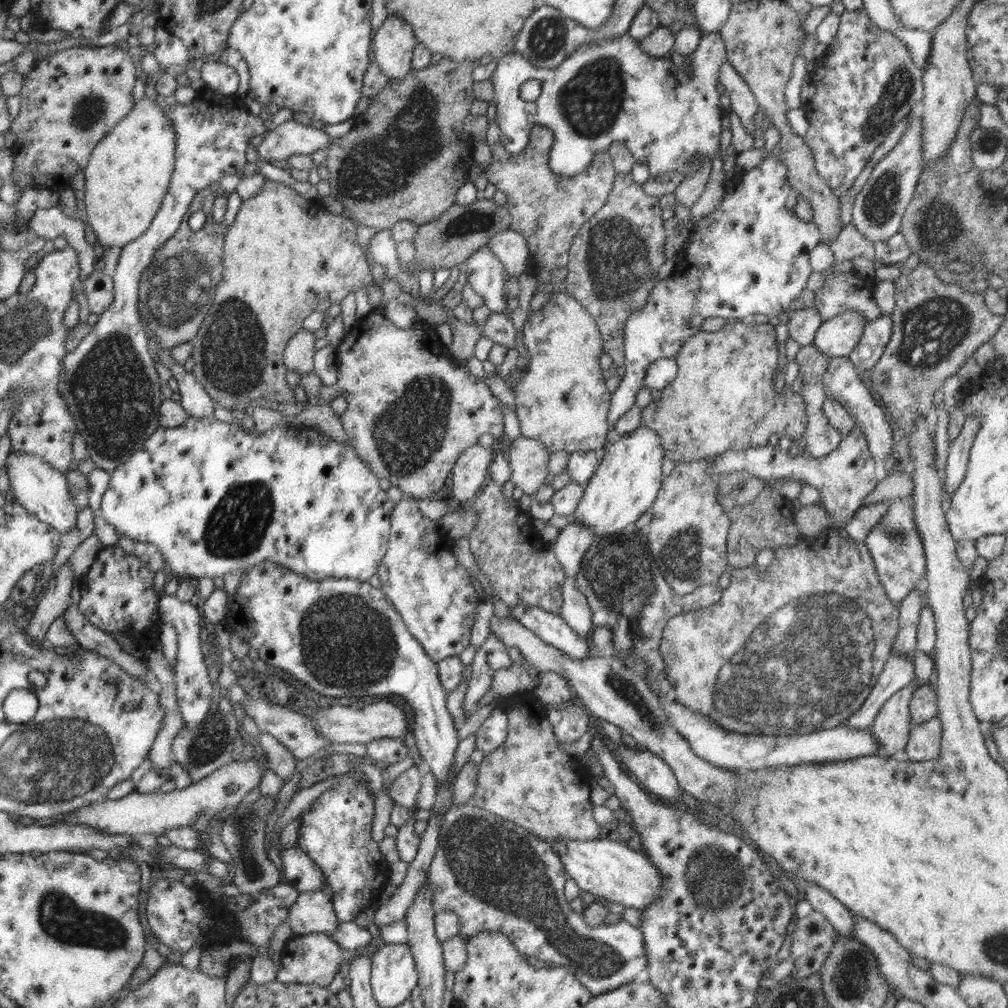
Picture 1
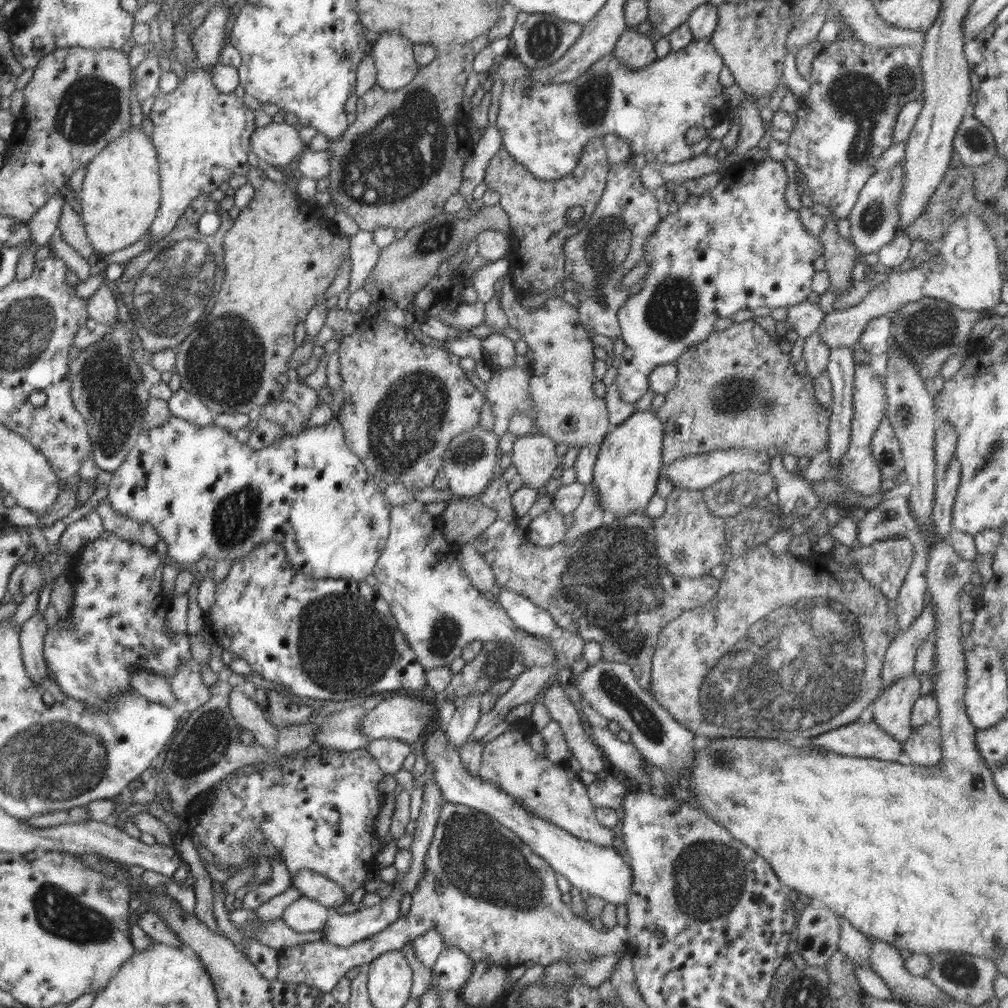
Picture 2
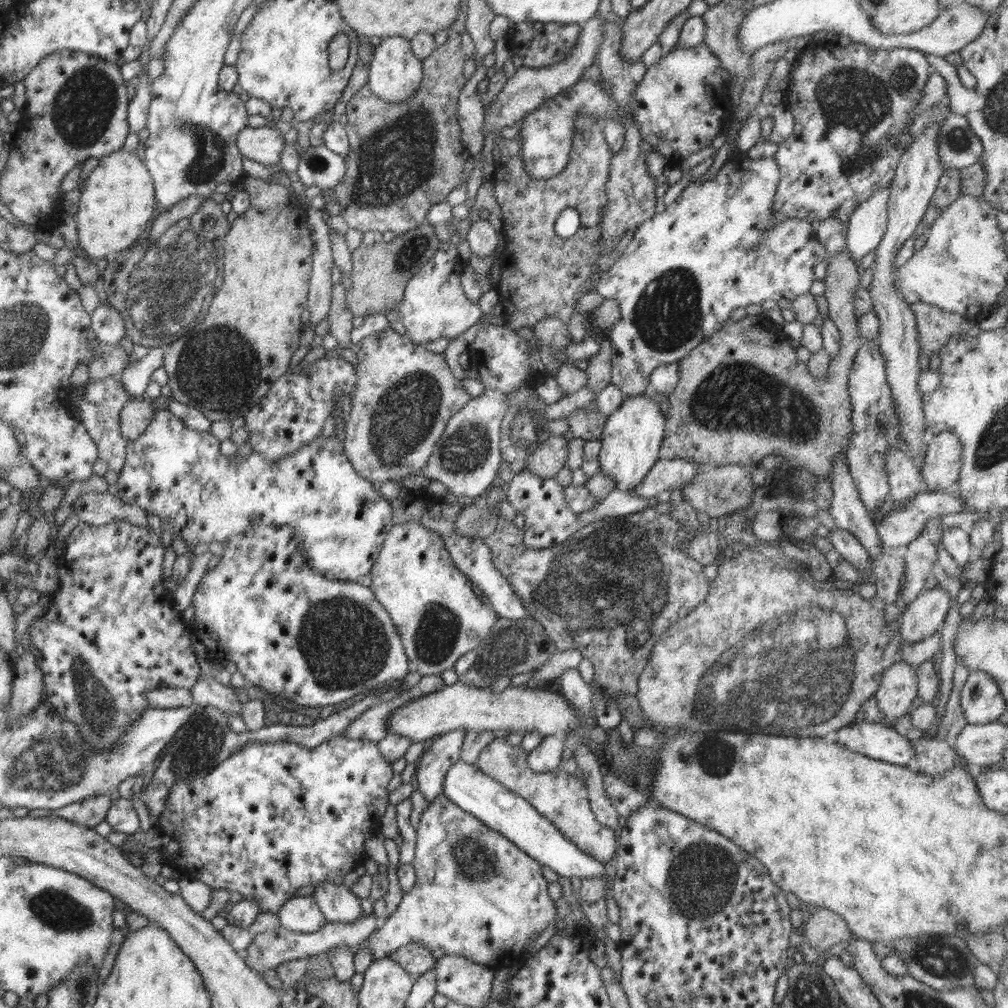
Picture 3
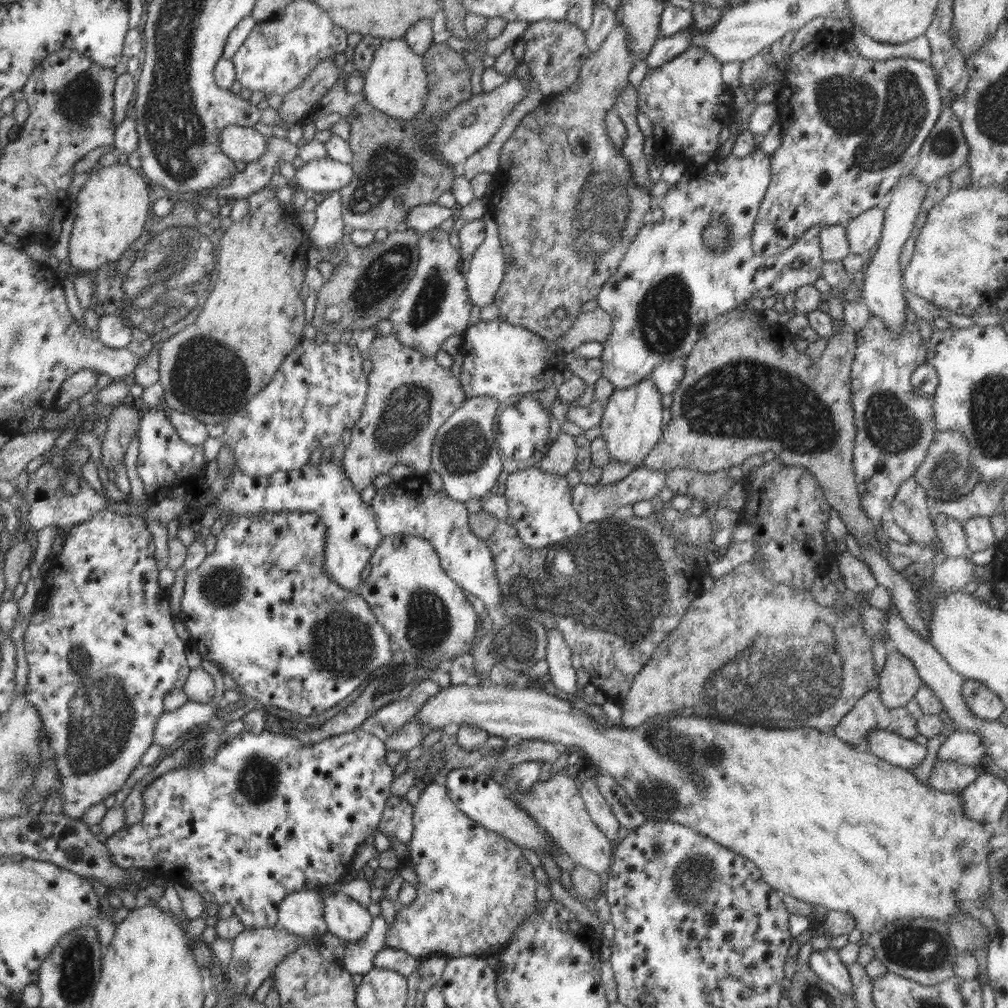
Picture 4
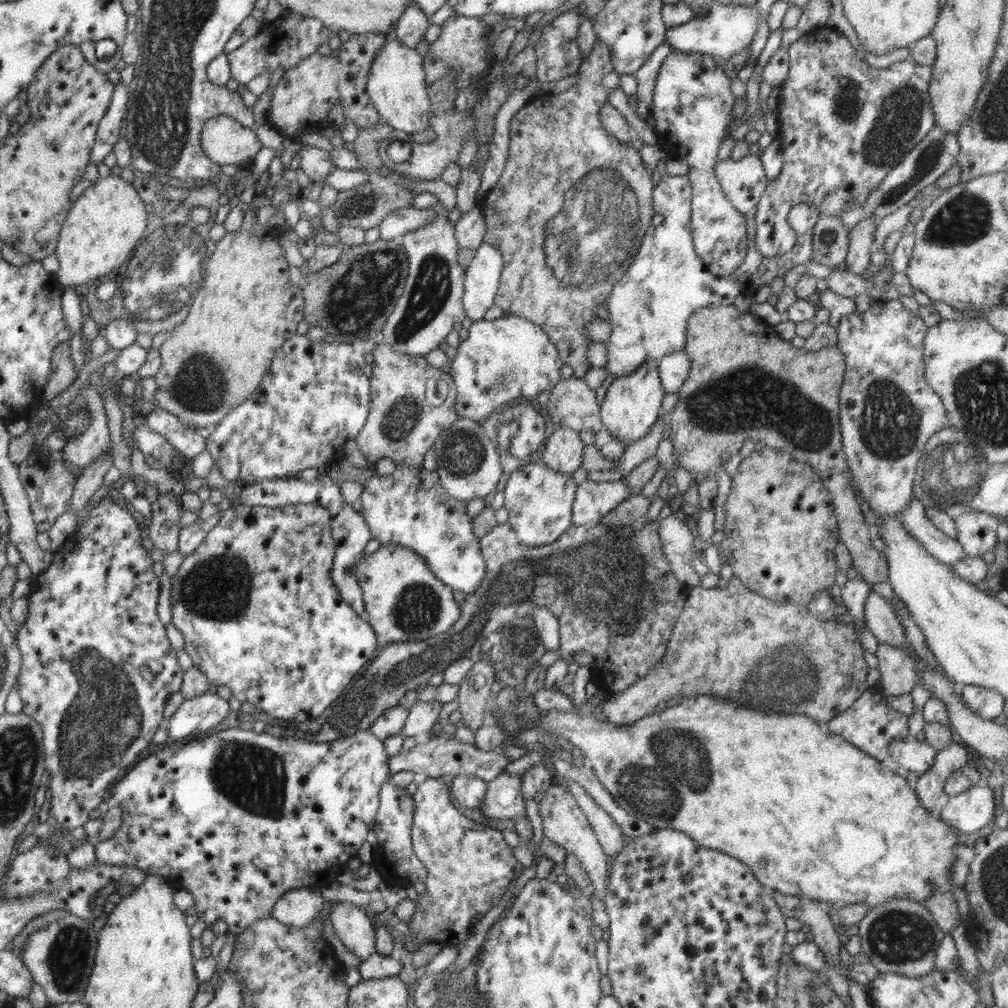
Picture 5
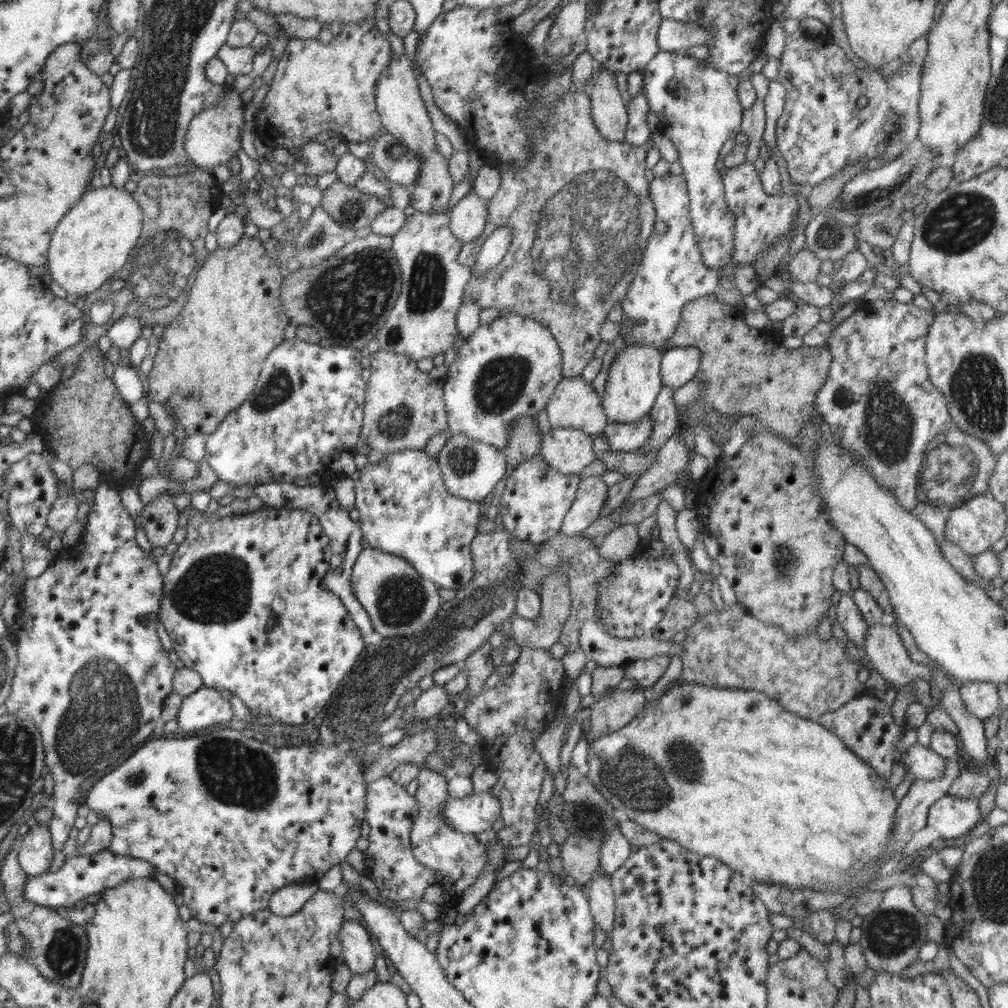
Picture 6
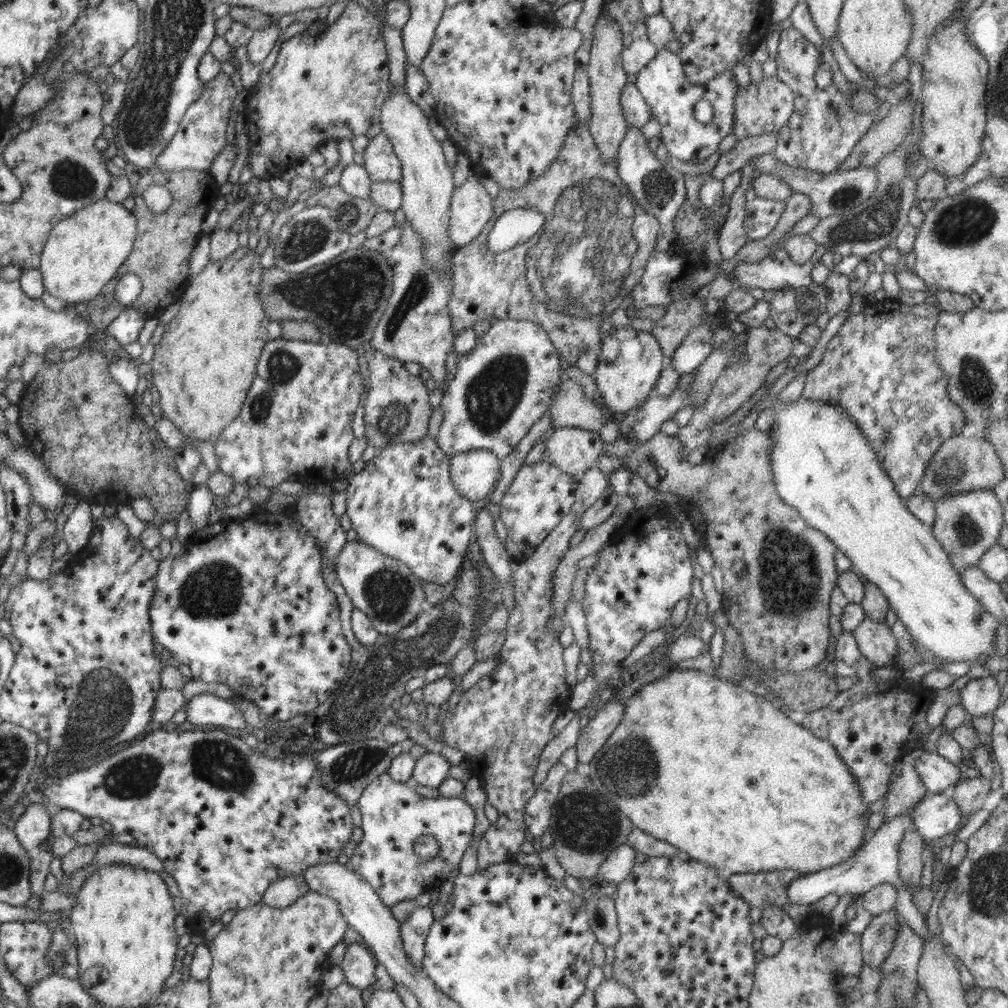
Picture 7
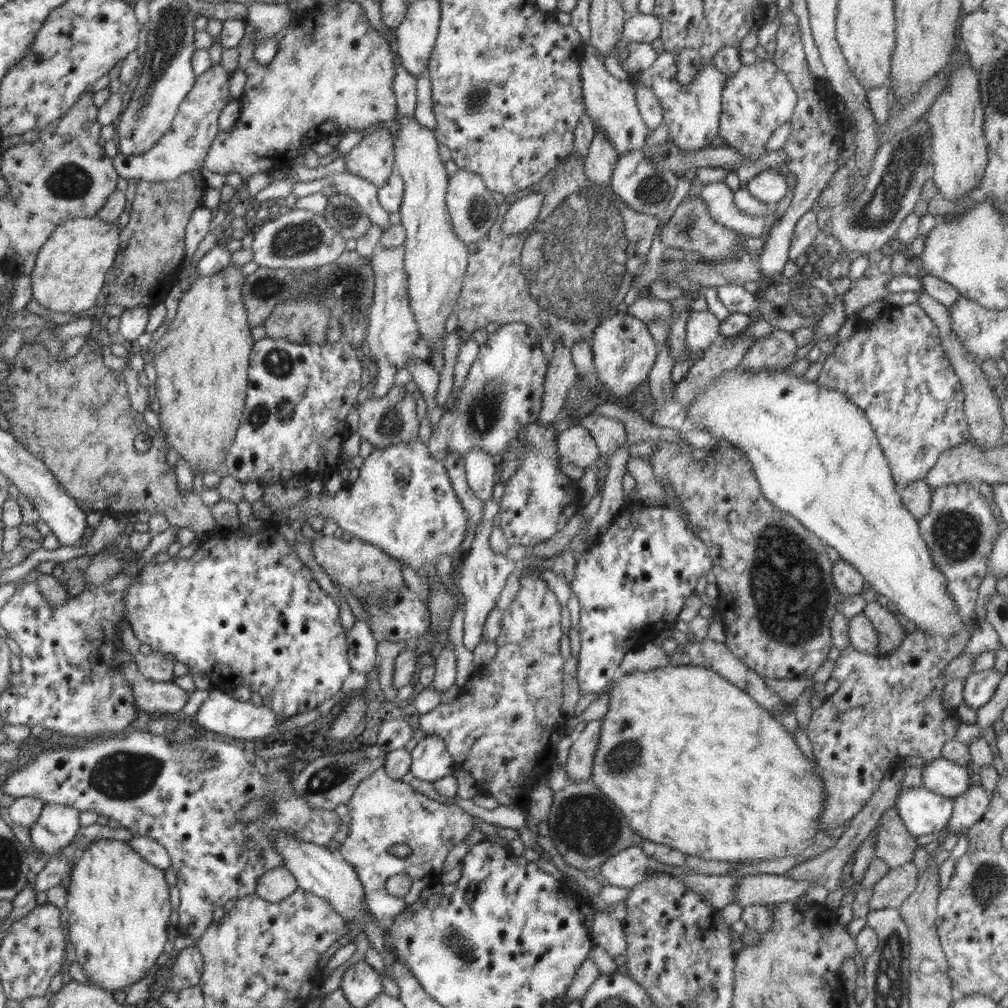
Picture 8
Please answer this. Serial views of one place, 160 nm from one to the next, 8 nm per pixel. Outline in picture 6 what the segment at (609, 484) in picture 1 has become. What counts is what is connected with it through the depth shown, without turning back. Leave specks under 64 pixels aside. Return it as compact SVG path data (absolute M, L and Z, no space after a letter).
M648 345L624 347L610 366L601 405L610 423L637 423L649 414L663 385L660 364L663 352Z

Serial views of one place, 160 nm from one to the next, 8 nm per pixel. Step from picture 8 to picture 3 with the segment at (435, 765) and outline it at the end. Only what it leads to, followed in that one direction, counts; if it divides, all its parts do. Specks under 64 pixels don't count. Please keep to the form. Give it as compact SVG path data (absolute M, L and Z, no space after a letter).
M443 792L437 794L422 812L416 829L416 854L411 864L416 875L414 888L403 893L398 908L368 938L367 945L376 959L384 958L406 944L417 942L431 950L439 959L446 955L460 956L488 967L495 973L512 964L521 963L522 954L531 940L556 920L556 933L574 929L574 922L566 924L556 918L556 903L548 895L547 880L542 876L542 865L522 852L510 840L488 828L481 820L464 812Z

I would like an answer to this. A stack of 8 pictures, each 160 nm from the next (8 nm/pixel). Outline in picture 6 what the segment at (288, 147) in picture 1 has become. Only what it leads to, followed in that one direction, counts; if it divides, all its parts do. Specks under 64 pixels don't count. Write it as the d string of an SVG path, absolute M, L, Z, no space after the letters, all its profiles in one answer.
M221 87L227 93L223 99L210 108L205 108L190 121L183 142L187 157L197 166L212 170L217 164L227 164L233 157L237 156L241 146L240 128L245 124L244 104L240 93L233 88Z

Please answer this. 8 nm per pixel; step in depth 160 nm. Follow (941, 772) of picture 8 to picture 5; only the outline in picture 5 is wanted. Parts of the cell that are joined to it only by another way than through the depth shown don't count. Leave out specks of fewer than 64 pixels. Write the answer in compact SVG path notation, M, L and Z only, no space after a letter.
M909 737L892 741L888 745L888 754L898 766L906 769L907 772L916 772L920 776L932 768L937 751L928 744L922 744Z

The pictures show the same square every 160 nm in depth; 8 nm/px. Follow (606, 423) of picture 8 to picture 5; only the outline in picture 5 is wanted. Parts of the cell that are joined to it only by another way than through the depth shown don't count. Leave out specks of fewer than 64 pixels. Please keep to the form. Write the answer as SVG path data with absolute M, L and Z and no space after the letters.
M582 378L561 379L550 391L547 404L552 422L576 432L598 432L605 428L601 421L601 405L596 401L596 391Z

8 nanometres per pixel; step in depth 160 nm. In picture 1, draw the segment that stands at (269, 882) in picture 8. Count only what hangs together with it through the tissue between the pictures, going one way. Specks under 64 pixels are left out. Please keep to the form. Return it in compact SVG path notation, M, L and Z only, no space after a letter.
M321 890L301 892L289 908L287 922L296 935L330 934L337 929L331 898Z

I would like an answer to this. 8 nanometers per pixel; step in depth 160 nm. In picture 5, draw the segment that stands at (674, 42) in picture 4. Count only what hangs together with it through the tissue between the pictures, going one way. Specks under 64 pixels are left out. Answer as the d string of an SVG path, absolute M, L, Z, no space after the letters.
M663 42L651 57L633 74L637 80L637 109L636 114L641 120L645 120L653 109L653 90L655 78L657 77L660 66L662 66L665 56L671 53L673 48Z

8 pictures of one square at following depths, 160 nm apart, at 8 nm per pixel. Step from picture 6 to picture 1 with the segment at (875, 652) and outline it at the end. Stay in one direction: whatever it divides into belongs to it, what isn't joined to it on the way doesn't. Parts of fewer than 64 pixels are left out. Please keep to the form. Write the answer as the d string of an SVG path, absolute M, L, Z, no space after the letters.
M908 685L890 696L869 730L885 756L892 756L907 746L912 726L909 705L915 689Z

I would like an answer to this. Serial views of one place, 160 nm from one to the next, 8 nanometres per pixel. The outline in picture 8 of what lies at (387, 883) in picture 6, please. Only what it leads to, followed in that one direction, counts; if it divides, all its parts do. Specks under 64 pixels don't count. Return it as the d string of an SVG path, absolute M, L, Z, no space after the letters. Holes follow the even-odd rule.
M383 768L376 770L366 780L362 780L353 792L352 798L347 802L351 822L348 838L340 838L342 846L338 848L337 855L354 867L358 878L364 887L365 903L380 925L388 928L405 908L419 900L420 892L424 887L432 887L439 883L444 872L445 858L454 846L462 843L472 832L472 815L462 807L444 805L426 797L413 789L405 780L393 780ZM397 845L407 845L412 852L404 858L394 857L389 854L389 849ZM395 874L408 874L412 878L409 892L403 898L394 898L386 891L386 880Z

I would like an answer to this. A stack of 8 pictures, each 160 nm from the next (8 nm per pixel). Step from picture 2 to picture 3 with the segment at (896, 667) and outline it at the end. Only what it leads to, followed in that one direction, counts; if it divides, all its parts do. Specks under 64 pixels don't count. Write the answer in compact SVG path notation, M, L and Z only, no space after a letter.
M943 587L924 589L901 613L902 640L910 644L932 636L944 624L950 603L950 595Z

